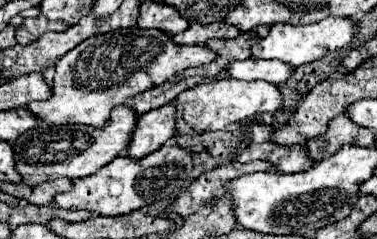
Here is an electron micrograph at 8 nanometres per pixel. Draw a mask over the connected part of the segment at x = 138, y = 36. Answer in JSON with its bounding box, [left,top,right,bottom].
[25,26,215,126]

